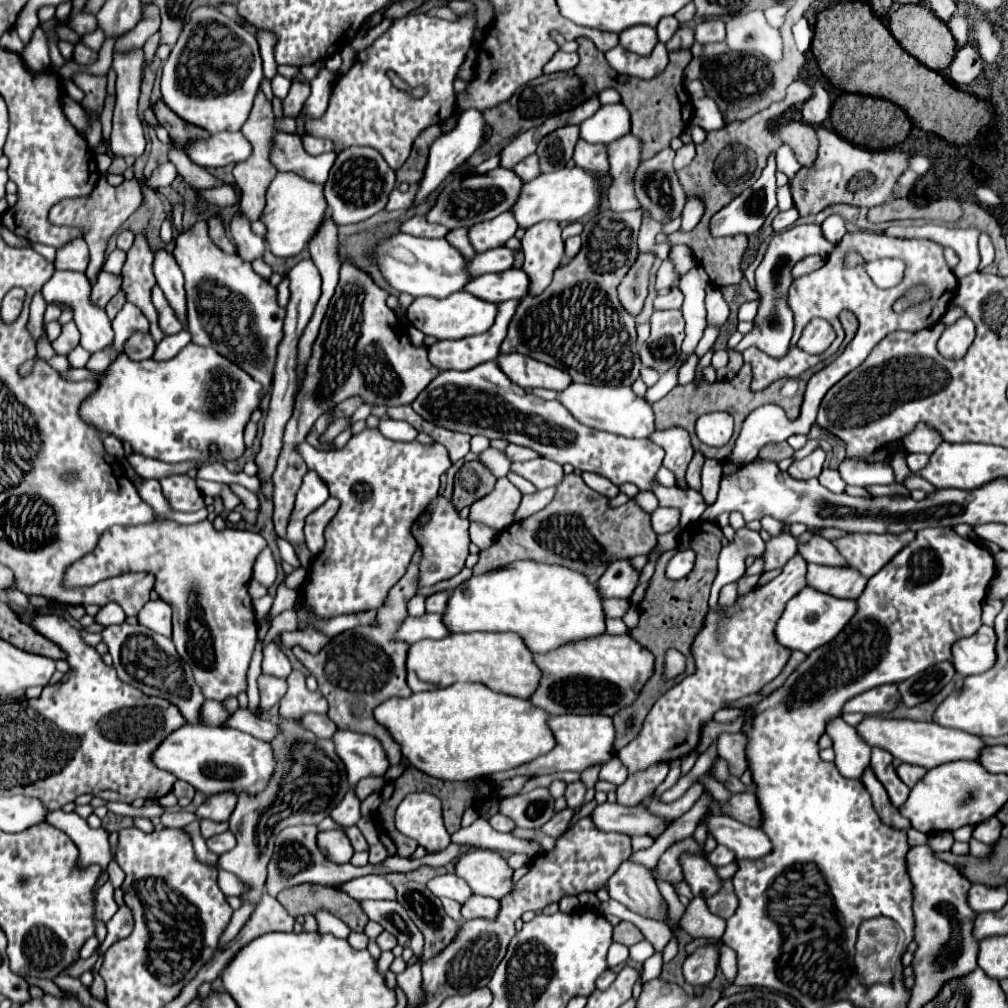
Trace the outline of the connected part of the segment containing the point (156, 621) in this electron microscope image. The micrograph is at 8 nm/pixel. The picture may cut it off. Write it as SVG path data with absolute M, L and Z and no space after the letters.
M150 600L138 614L138 620L142 626L162 636L172 634L172 608L164 600L154 600L154 602Z

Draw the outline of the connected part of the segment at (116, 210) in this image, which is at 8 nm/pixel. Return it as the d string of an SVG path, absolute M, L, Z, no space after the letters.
M102 176L98 180L98 184L94 186L92 194L62 200L50 210L50 222L52 224L70 226L70 228L78 228L78 230L84 232L84 240L90 248L90 264L88 264L88 270L86 270L88 280L96 280L98 272L102 272L102 266L104 266L104 260L106 260L108 240L112 238L112 234L118 234L122 222L128 220L128 216L140 206L140 202L142 202L142 192L140 192L140 184L138 184L136 178L124 180L120 186L110 186L106 182L106 178Z

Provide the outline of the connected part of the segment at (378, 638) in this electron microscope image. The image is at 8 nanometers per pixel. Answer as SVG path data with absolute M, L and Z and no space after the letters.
M416 550L412 564L398 584L390 588L386 604L376 614L376 624L356 626L332 638L318 654L304 652L300 646L294 646L294 656L318 678L318 690L330 704L328 716L342 730L354 730L376 736L384 750L388 752L390 764L398 764L402 760L402 748L390 738L390 732L384 730L380 722L374 718L374 706L380 706L392 696L412 696L410 686L406 686L406 654L408 642L394 642L394 630L402 624L402 618L408 618L406 602L416 594L416 576L418 576L418 558L420 550Z

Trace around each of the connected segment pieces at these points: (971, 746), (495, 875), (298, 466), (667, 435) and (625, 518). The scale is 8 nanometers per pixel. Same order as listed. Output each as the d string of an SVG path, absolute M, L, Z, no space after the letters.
M866 716L858 724L858 734L870 744L870 746L880 746L888 752L894 754L900 762L906 764L918 764L930 770L932 766L940 766L946 762L956 762L956 760L972 760L978 762L978 750L986 746L986 742L980 736L968 734L964 730L956 728L942 728L934 722L914 722L914 720L886 720L880 716Z
M470 850L456 862L456 874L468 882L474 894L490 896L496 900L514 892L514 870L506 858L494 850Z
M350 260L340 268L340 282L330 300L328 312L314 342L312 358L308 362L306 380L294 404L294 414L284 430L284 446L274 470L274 526L278 536L286 536L286 522L294 510L294 498L308 472L306 462L296 446L306 442L306 436L318 416L338 406L350 396L362 396L372 404L402 406L412 404L414 398L438 376L438 368L428 360L428 348L416 348L400 328L396 314L386 306L388 292L382 290L368 272L354 266Z
M674 426L674 428L666 428L658 434L654 434L650 440L664 448L664 452L666 452L664 466L676 474L676 484L680 488L686 488L684 472L694 456L690 434L686 430L682 430L680 426Z
M566 474L556 486L552 502L532 514L526 520L514 522L498 534L494 544L480 552L480 560L474 566L474 574L498 570L514 560L534 560L546 564L560 564L578 570L588 576L590 582L598 582L608 562L618 558L634 558L648 554L656 546L656 534L650 528L650 514L644 512L634 498L624 506L612 508L606 498L590 490L586 482L576 474Z

